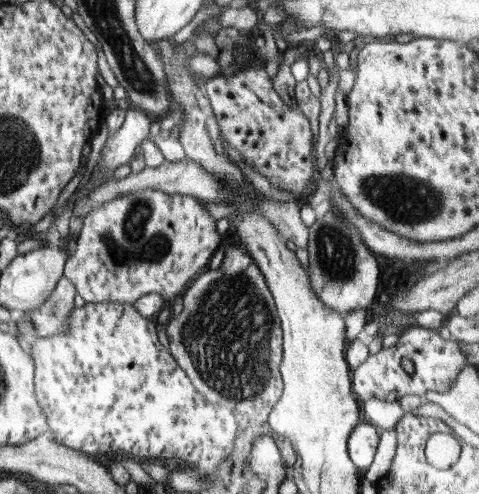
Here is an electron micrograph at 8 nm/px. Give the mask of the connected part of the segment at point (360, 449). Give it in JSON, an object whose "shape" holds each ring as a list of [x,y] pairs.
{"shape":[[[356,424],[348,437],[348,454],[361,472],[370,467],[376,454],[380,432],[369,424]]]}

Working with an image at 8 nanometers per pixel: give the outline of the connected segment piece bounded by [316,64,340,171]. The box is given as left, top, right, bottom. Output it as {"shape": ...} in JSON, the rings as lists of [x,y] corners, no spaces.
{"shape":[[[336,64],[332,72],[328,71],[328,77],[327,86],[321,90],[321,96],[319,97],[321,112],[319,115],[319,137],[316,151],[316,168],[318,171],[324,170],[328,164],[328,161],[324,161],[324,148],[326,148],[326,144],[331,139],[328,133],[328,125],[335,110],[334,98],[340,82],[340,71]]]}

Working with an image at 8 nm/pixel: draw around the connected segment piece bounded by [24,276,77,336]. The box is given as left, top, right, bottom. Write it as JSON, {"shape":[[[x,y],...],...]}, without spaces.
{"shape":[[[62,276],[46,301],[32,311],[26,311],[24,317],[36,328],[40,336],[64,334],[70,330],[68,316],[72,312],[77,291],[70,279]]]}

